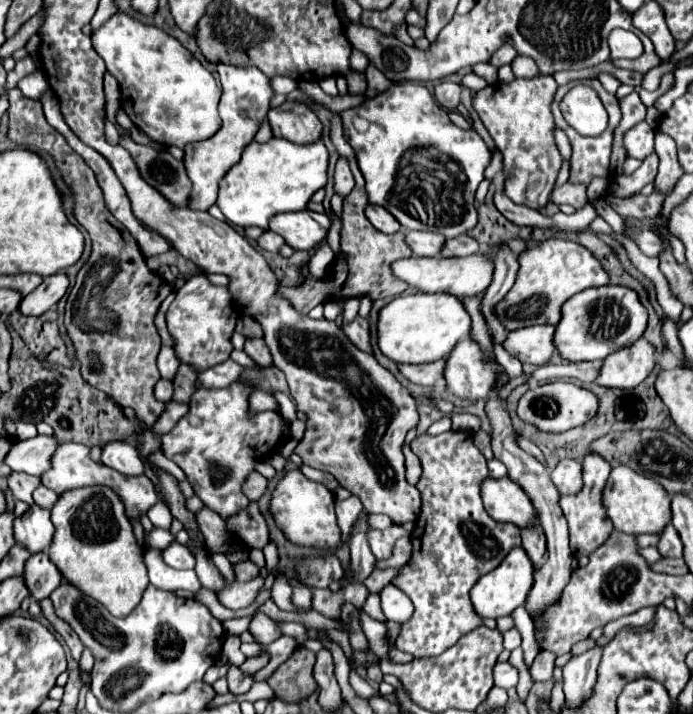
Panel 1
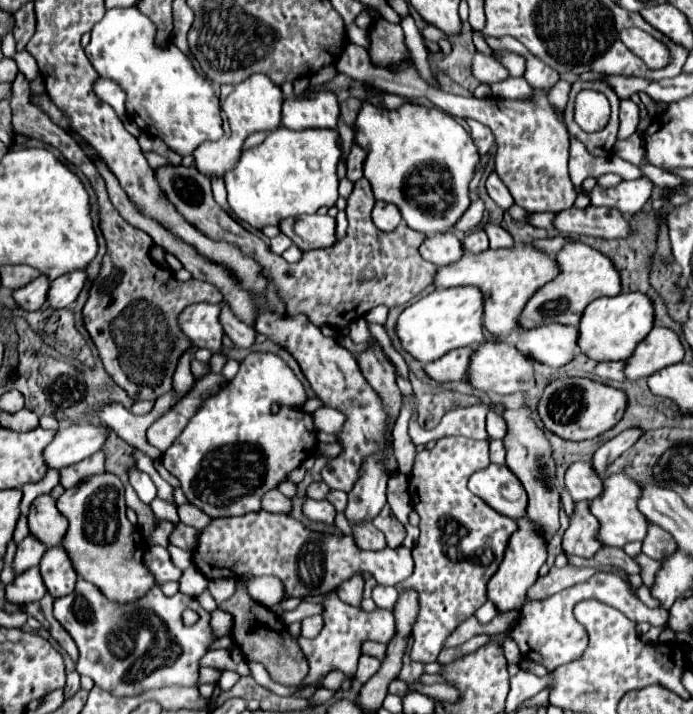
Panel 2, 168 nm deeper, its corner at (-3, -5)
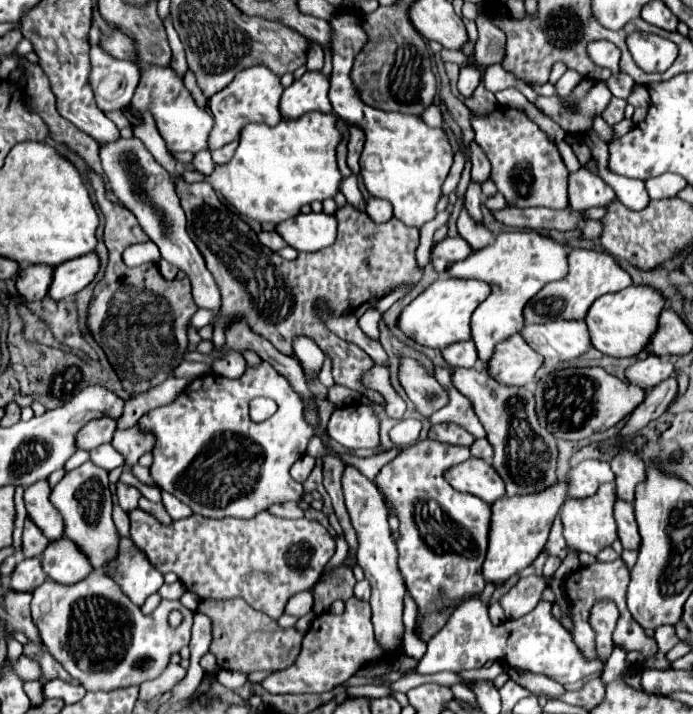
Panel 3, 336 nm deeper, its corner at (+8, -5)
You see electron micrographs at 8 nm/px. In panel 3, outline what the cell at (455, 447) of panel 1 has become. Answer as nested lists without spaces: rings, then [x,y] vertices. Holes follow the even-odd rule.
[[[422,440],[408,448],[404,448],[392,462],[388,462],[376,476],[376,486],[386,496],[388,506],[396,512],[400,522],[400,538],[396,540],[398,548],[398,566],[404,582],[408,584],[408,592],[418,604],[420,616],[428,614],[434,608],[440,608],[440,600],[444,604],[454,602],[466,594],[478,594],[484,590],[482,564],[486,558],[488,546],[488,528],[490,528],[490,506],[480,498],[454,490],[444,480],[444,470],[460,464],[470,458],[470,448],[444,444],[436,440]]]

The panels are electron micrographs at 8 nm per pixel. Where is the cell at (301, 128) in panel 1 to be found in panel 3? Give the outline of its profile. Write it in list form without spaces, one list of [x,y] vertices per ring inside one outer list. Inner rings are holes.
[[[306,72],[284,90],[280,98],[280,110],[284,118],[300,118],[306,112],[332,112],[328,100],[328,78],[322,72]]]

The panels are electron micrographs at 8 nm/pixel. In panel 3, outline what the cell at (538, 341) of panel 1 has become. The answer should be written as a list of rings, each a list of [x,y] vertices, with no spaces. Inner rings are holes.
[[[584,320],[524,326],[522,336],[538,354],[560,362],[576,360],[592,348],[592,342],[588,338],[588,326]]]

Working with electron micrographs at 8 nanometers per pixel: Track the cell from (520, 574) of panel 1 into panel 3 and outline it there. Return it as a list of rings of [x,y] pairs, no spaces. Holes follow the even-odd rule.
[[[556,482],[542,490],[542,494],[524,494],[524,496],[504,496],[490,506],[490,534],[488,534],[488,556],[484,562],[486,582],[506,582],[522,568],[530,566],[542,552],[552,520],[556,518],[560,506],[568,494],[568,482]]]

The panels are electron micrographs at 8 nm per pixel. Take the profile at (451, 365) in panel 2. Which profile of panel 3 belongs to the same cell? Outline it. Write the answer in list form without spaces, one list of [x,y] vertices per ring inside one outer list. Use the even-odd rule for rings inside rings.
[[[474,340],[454,342],[452,346],[446,346],[446,348],[442,350],[442,356],[444,356],[444,360],[446,360],[452,368],[456,368],[456,366],[472,368],[472,366],[476,366],[476,362],[478,362],[478,354],[476,354]]]

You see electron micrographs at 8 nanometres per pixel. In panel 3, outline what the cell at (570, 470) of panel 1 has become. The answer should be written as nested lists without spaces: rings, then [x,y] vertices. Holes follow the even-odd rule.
[[[584,460],[570,470],[570,490],[568,498],[588,498],[596,494],[600,484],[614,482],[614,474],[608,462],[604,460]]]

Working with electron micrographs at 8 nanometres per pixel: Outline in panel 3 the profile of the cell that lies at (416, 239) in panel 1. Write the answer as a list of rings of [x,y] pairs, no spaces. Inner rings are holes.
[[[456,236],[456,238],[444,238],[432,250],[432,262],[434,262],[436,272],[444,274],[444,270],[448,270],[448,266],[452,266],[454,262],[460,262],[460,260],[468,258],[472,252],[474,250],[460,236]]]

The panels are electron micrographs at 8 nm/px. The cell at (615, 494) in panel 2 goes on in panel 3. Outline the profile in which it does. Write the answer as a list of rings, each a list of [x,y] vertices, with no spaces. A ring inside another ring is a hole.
[[[602,484],[598,488],[598,492],[590,498],[584,500],[566,500],[562,510],[560,510],[560,518],[562,518],[562,526],[564,526],[564,540],[568,544],[568,548],[574,548],[576,552],[588,552],[588,554],[598,554],[602,548],[610,546],[618,534],[616,534],[616,520],[612,514],[612,506],[616,500],[616,492],[614,492],[614,484]]]

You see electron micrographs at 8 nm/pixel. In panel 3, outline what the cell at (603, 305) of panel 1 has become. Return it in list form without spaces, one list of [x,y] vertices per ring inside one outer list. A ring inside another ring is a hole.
[[[628,286],[626,290],[598,298],[586,316],[594,348],[614,358],[632,358],[644,352],[652,332],[658,328],[658,316],[664,308],[664,302],[664,296],[650,286]]]

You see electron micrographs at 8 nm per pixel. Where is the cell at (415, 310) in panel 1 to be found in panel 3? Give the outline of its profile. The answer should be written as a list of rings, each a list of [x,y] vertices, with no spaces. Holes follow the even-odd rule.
[[[438,278],[430,288],[426,288],[416,300],[412,300],[400,314],[400,330],[414,338],[416,342],[432,348],[446,348],[454,342],[470,338],[470,316],[484,298],[492,292],[488,282],[480,280],[456,280],[456,278]]]

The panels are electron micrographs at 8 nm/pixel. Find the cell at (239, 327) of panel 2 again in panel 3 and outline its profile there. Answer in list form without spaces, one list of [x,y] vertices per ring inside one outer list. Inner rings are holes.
[[[136,136],[100,144],[100,162],[114,196],[136,216],[144,234],[160,248],[162,258],[188,274],[192,282],[194,302],[198,304],[198,308],[212,310],[216,322],[220,314],[220,290],[212,274],[208,274],[202,254],[198,252],[196,244],[190,240],[186,232],[186,216],[180,206],[180,198],[176,194],[170,174],[154,160],[154,156],[146,150],[144,142]]]

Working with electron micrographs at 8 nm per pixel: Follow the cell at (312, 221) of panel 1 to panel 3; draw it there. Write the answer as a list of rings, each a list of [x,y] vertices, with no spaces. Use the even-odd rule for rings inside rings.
[[[298,214],[276,226],[280,236],[298,252],[316,252],[332,246],[336,240],[336,216],[334,214]]]

